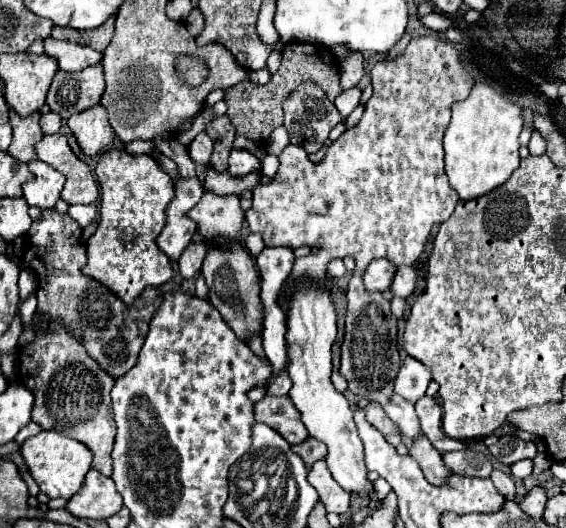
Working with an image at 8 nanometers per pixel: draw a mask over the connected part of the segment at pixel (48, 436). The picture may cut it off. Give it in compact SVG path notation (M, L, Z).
M43 430L37 436L25 440L21 446L21 454L41 492L45 492L49 498L65 498L65 500L69 500L73 494L77 494L77 490L81 490L85 474L89 472L93 460L93 452L85 444L57 430Z

